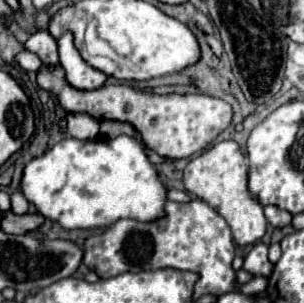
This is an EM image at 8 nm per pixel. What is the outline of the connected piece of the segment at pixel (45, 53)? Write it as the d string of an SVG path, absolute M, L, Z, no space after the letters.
M41 31L43 35L33 35L29 37L27 41L27 49L33 51L35 55L39 55L41 63L43 65L49 65L49 67L57 67L59 65L59 57L57 57L57 41L47 33L47 31Z

